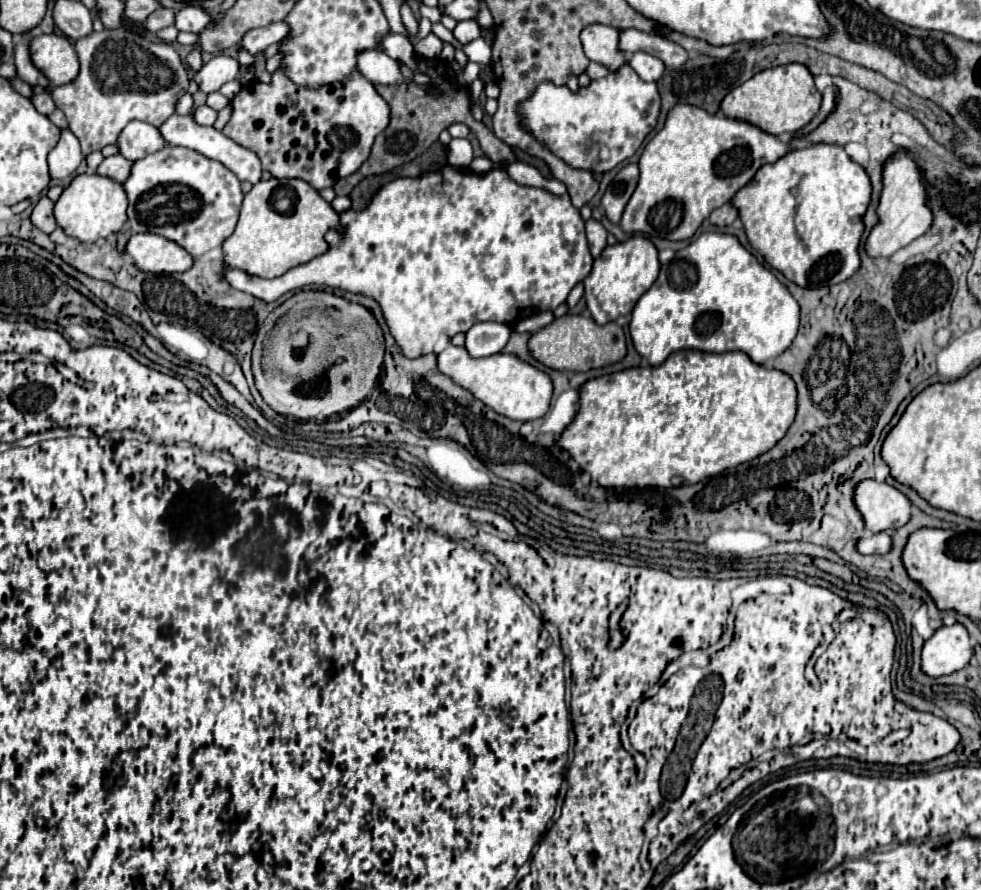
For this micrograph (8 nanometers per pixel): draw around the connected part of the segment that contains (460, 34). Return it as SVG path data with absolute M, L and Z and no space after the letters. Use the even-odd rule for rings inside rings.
M458 21L458 25L454 27L452 33L460 45L468 45L470 41L474 41L482 35L482 29L476 21Z

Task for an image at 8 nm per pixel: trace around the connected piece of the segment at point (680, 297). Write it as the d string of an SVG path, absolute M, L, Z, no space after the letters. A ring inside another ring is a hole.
M702 233L688 247L680 249L670 263L662 265L654 285L638 299L630 319L630 337L634 349L640 357L648 359L650 365L664 363L670 353L680 349L708 353L744 351L756 365L764 365L790 347L798 331L798 319L800 307L796 305L796 299L738 243L736 237L724 233Z

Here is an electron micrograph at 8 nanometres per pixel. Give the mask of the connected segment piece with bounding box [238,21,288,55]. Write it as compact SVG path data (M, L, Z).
M284 21L266 25L266 27L258 27L258 29L250 29L250 33L246 33L242 37L242 41L238 43L238 47L244 49L244 51L248 51L250 55L262 53L268 45L278 43L280 39L284 39L286 33L288 33L288 25Z

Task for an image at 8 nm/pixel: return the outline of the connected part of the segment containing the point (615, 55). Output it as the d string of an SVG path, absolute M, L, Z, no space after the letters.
M588 25L580 33L584 53L590 61L606 65L610 71L616 71L624 61L624 53L618 51L618 31L610 25Z

